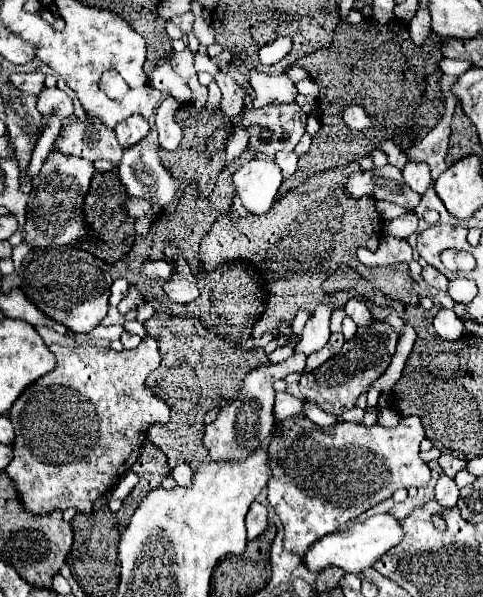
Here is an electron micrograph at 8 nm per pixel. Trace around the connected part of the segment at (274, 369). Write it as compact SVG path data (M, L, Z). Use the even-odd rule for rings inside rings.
M294 352L284 362L258 366L252 372L248 372L244 382L238 388L238 396L218 412L218 418L212 424L206 426L204 444L210 452L210 458L212 460L222 460L224 458L224 460L240 462L248 454L252 454L262 442L266 442L272 428L274 428L274 416L272 416L274 388L272 388L272 384L280 378L286 378L290 372L302 372L304 368L306 368L306 356Z

